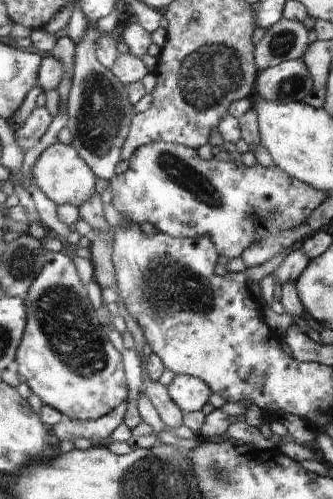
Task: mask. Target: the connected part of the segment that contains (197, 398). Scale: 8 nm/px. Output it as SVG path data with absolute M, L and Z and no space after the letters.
M185 374L175 375L170 385L166 386L168 395L183 412L201 411L212 393L202 380Z

